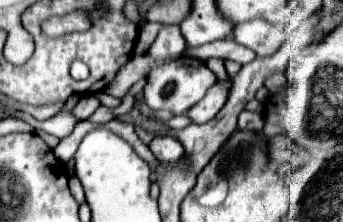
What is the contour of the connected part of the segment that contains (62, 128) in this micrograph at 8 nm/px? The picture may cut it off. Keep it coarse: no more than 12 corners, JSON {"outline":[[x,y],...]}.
{"outline":[[25,112],[17,118],[34,129],[59,139],[70,134],[78,121],[71,112],[60,112],[38,121]]}

